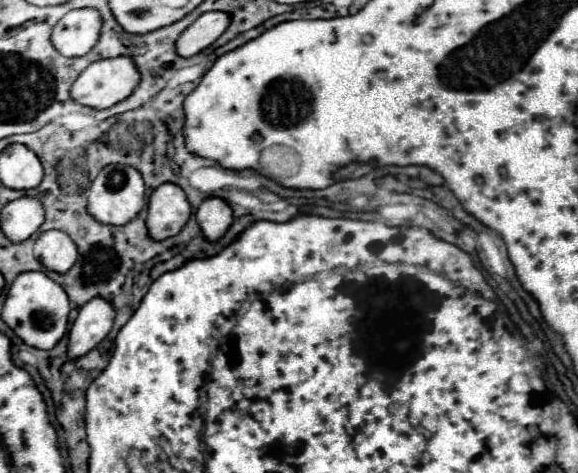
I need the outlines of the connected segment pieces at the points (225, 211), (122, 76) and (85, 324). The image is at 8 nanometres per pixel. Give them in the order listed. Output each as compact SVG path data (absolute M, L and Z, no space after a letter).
M219 197L205 199L199 205L195 217L197 217L197 225L203 233L203 237L211 243L219 241L225 235L225 231L229 229L229 225L233 223L231 207L227 205L227 201L219 199Z
M131 57L101 59L89 65L71 85L71 97L91 109L107 109L127 99L139 83Z
M95 297L93 301L85 303L79 309L79 315L69 331L67 357L75 361L85 353L89 353L111 331L113 319L115 319L115 309L107 299Z

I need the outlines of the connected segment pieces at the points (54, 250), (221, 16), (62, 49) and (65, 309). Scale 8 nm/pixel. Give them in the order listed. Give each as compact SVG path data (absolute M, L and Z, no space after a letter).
M63 231L41 233L35 241L33 253L41 261L43 267L47 267L49 271L57 271L57 273L69 271L73 263L77 261L77 247L71 241L71 237Z
M209 11L197 17L177 39L177 55L193 57L207 49L229 27L229 15L221 11Z
M73 9L53 27L51 43L63 57L81 57L93 49L99 31L101 17L95 9Z
M41 271L21 273L13 281L5 305L3 305L3 321L23 339L25 345L37 349L53 349L59 339L67 333L67 317L69 317L69 299L61 285L51 281Z

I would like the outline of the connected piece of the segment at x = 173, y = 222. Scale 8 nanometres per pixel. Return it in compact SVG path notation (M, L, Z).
M163 183L149 199L151 209L147 211L147 231L153 241L163 241L177 235L191 215L189 201L181 187Z

